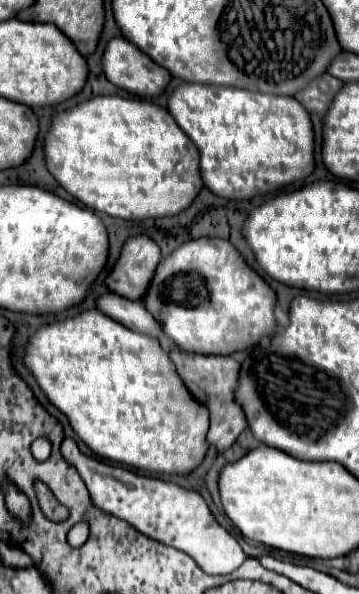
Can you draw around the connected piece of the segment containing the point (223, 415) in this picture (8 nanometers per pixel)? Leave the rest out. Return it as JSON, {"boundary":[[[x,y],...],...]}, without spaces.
{"boundary":[[[177,348],[169,350],[169,358],[175,364],[177,374],[183,380],[189,394],[199,404],[209,408],[211,426],[209,426],[209,432],[207,432],[207,444],[215,446],[219,454],[225,452],[237,440],[237,436],[247,428],[243,410],[237,406],[237,402],[233,402],[233,390],[237,386],[237,366],[239,366],[239,362],[233,356],[215,356],[215,354],[205,356],[205,354],[183,352],[183,350],[177,350]]]}

